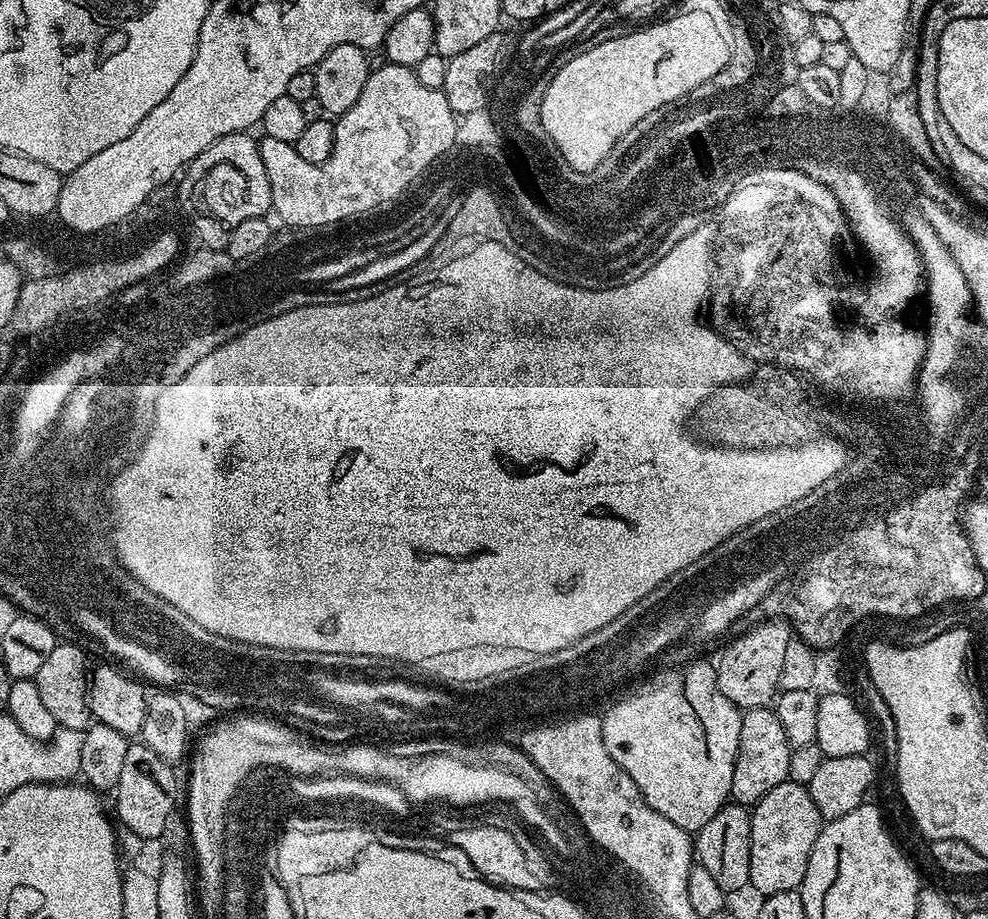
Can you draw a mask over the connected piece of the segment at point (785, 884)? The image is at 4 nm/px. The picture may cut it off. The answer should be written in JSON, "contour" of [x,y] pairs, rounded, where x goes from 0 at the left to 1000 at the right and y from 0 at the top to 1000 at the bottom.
{"contour":[[[795,851],[783,855],[760,880],[759,899],[759,955],[757,960],[775,975],[805,971],[816,955],[820,925],[828,916],[832,893],[824,868],[820,868],[813,853]]]}

